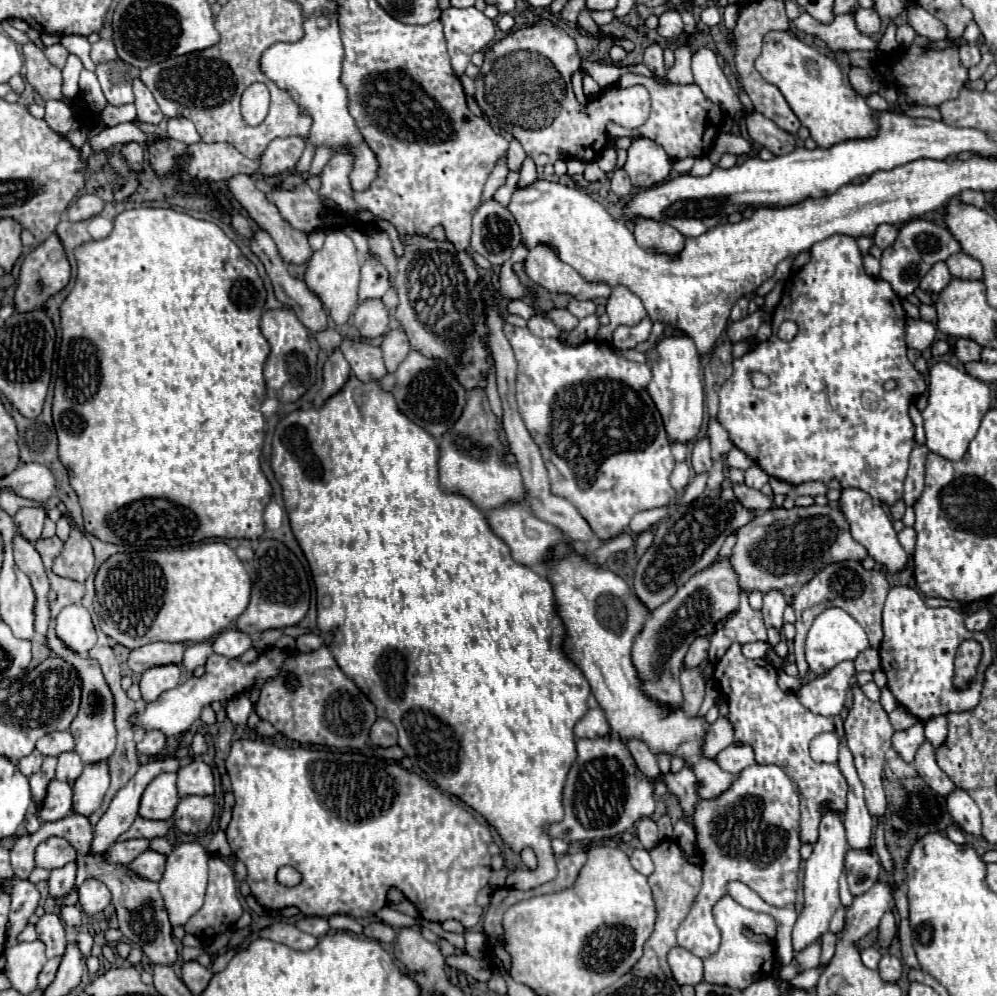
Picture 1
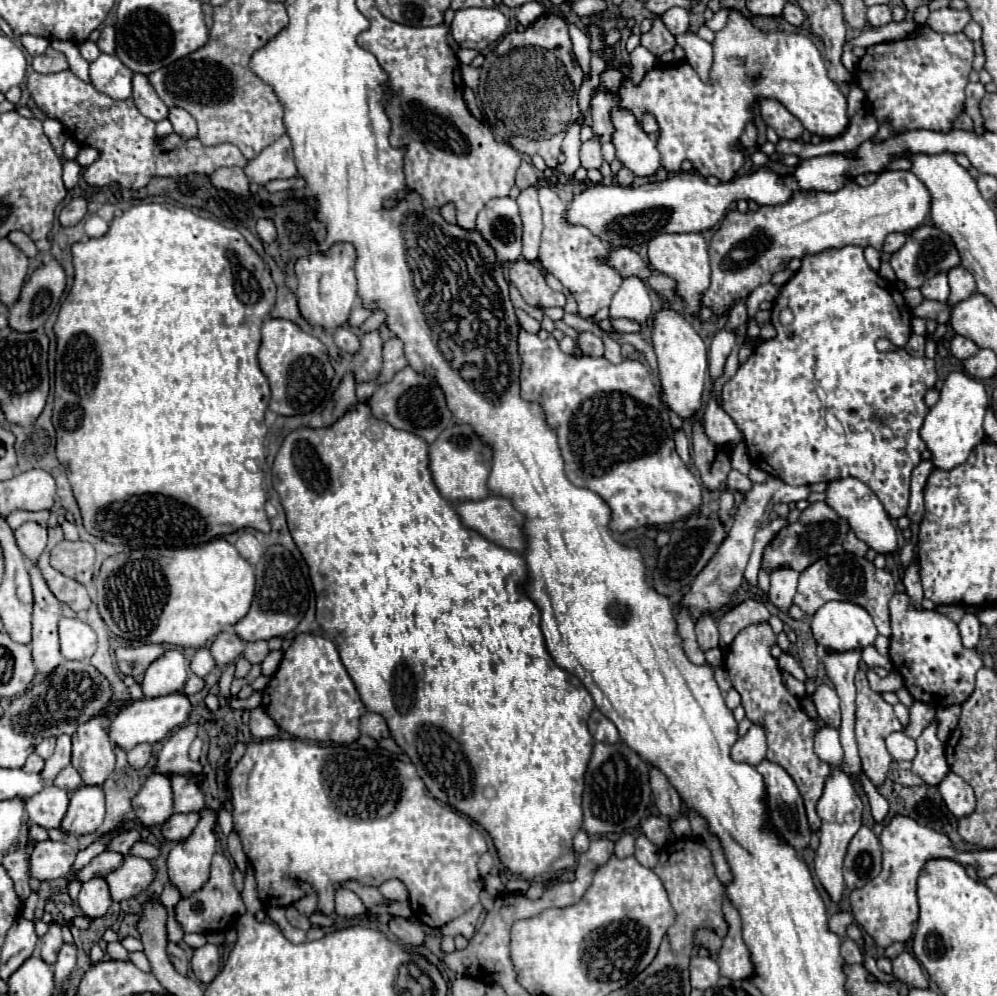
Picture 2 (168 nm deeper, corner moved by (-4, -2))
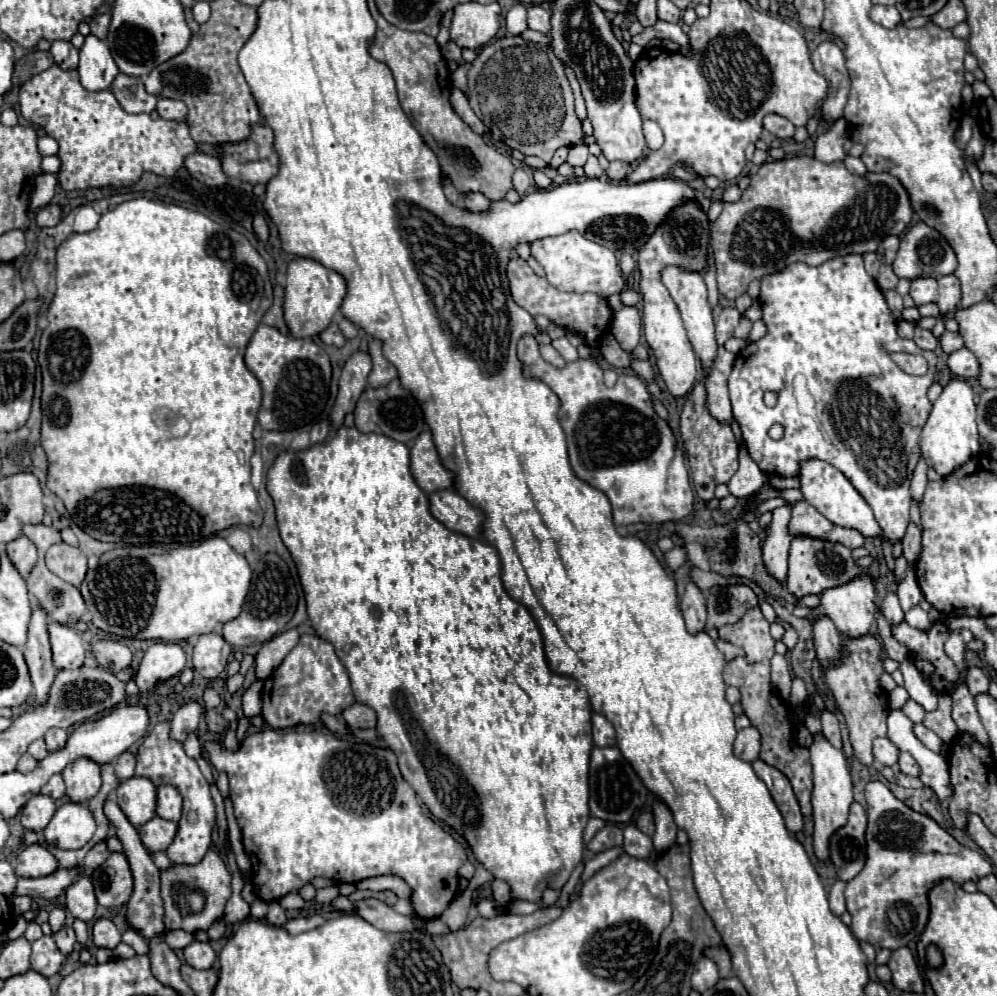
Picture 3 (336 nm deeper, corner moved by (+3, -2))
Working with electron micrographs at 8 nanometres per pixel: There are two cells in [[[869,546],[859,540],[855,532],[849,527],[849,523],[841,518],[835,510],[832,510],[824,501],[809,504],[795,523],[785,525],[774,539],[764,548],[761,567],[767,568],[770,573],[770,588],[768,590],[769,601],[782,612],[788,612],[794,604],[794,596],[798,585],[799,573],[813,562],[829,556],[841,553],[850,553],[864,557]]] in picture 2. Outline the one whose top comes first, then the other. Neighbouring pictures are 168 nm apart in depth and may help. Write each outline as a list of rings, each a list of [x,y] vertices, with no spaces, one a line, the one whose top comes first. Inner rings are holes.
[[[817,501],[809,504],[801,512],[797,522],[785,525],[776,534],[774,539],[764,548],[760,566],[767,568],[768,573],[781,566],[788,566],[800,573],[823,556],[850,553],[864,557],[868,550],[870,550],[869,546],[857,538],[845,519],[841,518],[824,501]]]
[[[781,566],[770,573],[769,601],[782,612],[794,604],[799,573],[788,566]]]

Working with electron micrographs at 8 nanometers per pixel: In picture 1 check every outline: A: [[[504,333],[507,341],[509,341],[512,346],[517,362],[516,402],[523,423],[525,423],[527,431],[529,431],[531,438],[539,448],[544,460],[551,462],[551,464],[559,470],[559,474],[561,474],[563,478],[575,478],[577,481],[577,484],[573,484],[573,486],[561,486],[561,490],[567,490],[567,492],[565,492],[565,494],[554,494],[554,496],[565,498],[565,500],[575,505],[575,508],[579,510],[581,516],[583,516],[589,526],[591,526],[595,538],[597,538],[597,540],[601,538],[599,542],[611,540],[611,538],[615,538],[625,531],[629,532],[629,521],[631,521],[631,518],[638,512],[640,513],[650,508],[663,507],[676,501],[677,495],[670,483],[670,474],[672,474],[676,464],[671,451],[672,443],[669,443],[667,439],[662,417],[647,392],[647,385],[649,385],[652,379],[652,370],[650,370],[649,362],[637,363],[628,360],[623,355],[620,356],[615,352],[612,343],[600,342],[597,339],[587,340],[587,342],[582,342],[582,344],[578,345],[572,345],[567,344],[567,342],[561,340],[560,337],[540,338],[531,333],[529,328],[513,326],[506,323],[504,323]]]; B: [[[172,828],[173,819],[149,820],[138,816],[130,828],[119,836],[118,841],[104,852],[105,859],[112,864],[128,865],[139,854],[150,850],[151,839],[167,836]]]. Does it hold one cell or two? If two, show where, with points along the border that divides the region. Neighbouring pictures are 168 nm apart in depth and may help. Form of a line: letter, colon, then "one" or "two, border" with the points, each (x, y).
A: one
B: two, border (150, 840), (148, 838), (135, 837), (118, 841)

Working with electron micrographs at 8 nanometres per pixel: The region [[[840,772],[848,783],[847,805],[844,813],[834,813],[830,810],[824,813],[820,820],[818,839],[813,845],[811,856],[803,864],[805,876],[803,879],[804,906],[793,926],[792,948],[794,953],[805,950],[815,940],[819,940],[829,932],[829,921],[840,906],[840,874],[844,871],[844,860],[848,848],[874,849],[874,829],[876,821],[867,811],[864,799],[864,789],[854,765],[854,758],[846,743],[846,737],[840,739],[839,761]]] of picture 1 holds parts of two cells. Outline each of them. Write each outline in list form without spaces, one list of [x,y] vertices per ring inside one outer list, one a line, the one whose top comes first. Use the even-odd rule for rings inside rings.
[[[844,736],[840,739],[839,761],[836,764],[848,783],[844,827],[849,847],[851,849],[874,849],[876,821],[867,811],[863,784],[857,775],[854,758]]]
[[[830,810],[824,813],[820,820],[818,839],[813,845],[811,856],[803,864],[805,876],[803,879],[804,906],[793,926],[792,948],[794,953],[805,950],[815,940],[819,940],[829,932],[829,921],[840,906],[840,874],[844,871],[844,860],[848,852],[844,813],[834,813]]]

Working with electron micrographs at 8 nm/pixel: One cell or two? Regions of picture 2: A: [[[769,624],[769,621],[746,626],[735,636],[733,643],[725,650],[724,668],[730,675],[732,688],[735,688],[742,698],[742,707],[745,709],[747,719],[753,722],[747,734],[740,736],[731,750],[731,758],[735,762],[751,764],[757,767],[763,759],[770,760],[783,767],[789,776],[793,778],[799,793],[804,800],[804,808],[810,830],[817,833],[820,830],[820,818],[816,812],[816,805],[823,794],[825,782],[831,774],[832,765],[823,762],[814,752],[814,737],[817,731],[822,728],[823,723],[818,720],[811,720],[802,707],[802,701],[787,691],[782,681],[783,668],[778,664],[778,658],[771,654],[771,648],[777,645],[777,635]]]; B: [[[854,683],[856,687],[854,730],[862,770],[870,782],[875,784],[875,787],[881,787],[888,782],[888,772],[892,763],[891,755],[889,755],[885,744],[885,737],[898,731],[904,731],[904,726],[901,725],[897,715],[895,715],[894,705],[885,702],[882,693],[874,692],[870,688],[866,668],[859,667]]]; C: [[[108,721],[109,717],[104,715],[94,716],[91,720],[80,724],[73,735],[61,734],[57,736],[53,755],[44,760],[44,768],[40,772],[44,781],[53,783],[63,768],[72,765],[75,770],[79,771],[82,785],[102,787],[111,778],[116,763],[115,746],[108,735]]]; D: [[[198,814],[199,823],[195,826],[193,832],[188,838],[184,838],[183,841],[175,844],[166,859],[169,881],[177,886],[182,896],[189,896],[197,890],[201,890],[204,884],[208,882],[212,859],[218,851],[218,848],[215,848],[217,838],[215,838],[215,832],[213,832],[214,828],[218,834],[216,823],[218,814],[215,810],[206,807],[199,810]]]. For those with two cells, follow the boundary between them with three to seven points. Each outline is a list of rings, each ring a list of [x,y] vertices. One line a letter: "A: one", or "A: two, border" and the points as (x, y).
A: two, border (753, 724), (755, 723), (764, 731), (766, 758)
B: one
C: two, border (72, 735), (71, 750), (70, 764)
D: one

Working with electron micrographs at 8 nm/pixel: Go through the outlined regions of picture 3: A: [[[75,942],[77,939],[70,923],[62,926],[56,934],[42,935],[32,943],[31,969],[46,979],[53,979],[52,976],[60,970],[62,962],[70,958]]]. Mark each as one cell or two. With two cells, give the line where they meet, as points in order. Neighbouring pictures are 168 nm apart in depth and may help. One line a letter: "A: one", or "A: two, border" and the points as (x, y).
A: two, border (53, 935), (55, 946), (67, 958)

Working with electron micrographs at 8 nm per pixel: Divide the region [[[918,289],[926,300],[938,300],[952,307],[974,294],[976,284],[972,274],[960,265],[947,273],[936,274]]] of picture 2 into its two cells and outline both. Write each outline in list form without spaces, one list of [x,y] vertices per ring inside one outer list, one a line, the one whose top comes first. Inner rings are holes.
[[[963,265],[956,266],[946,274],[950,287],[949,298],[946,302],[949,307],[955,306],[958,302],[966,300],[975,293],[975,280],[972,274],[963,268]]]
[[[936,274],[918,289],[921,290],[921,294],[926,300],[938,300],[946,303],[950,294],[947,274]]]

